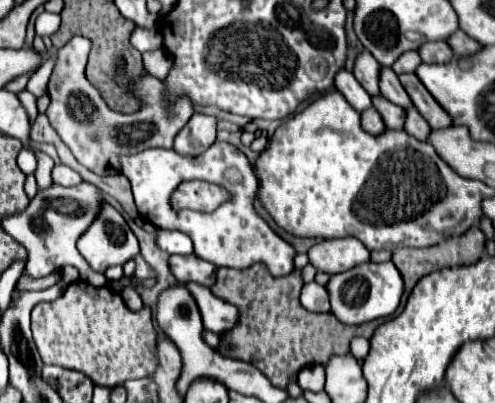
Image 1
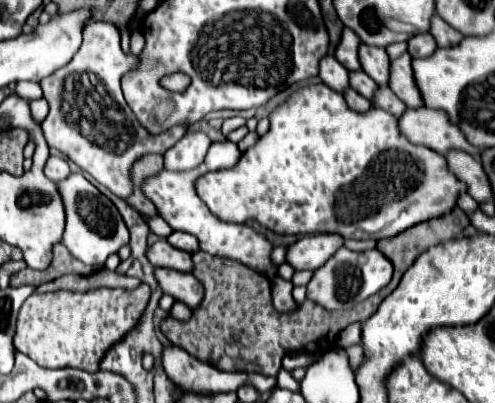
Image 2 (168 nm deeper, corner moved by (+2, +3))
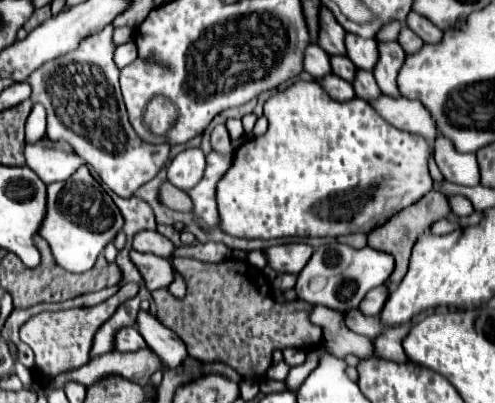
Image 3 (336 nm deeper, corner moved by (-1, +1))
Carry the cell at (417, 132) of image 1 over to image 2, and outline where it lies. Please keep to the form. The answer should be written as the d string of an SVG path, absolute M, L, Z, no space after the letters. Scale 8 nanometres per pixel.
M379 85L375 91L375 97L371 99L371 103L375 107L381 107L389 113L393 113L395 117L399 117L407 107L403 101L399 101L399 97L395 97L395 93L391 93L391 89L387 85Z

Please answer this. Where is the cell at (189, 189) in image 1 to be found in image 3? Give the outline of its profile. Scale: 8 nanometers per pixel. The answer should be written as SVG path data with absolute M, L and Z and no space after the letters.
M298 81L270 97L264 105L264 115L270 121L268 131L236 149L232 167L216 187L220 229L228 235L248 239L368 235L434 189L428 173L428 159L434 147L418 135L392 127L364 99L354 97L352 101L340 103L320 83Z

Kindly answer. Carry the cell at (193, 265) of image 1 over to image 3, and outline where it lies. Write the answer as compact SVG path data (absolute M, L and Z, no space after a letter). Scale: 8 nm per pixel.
M142 231L142 235L134 237L134 249L140 253L152 253L152 255L170 259L176 247L158 231Z

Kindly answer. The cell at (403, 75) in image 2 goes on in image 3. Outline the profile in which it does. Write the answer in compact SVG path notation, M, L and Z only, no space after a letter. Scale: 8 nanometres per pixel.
M378 43L378 51L380 51L380 61L378 67L374 67L374 77L378 87L382 89L384 95L402 97L396 77L406 61L404 49L398 47L398 43Z

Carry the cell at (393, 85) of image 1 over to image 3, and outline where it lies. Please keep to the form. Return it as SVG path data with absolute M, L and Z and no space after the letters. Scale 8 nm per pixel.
M346 35L346 49L350 61L362 71L374 71L380 55L376 39L362 39L358 35Z

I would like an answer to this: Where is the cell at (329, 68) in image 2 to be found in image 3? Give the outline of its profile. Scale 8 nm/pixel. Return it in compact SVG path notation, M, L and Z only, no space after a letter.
M310 43L310 47L306 49L304 69L306 69L314 79L322 79L322 77L330 75L330 73L332 73L332 67L330 67L330 55L326 55L326 51L322 51L320 45Z

